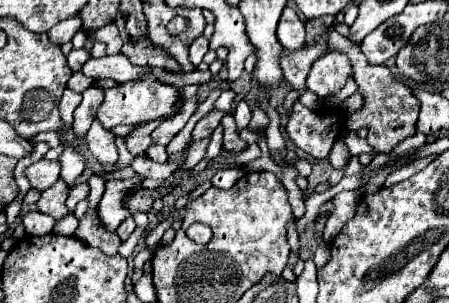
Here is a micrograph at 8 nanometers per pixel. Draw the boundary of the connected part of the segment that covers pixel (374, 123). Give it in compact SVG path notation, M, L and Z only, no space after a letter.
M328 28L328 50L344 52L352 60L354 68L354 80L358 84L358 90L364 94L364 108L348 116L346 128L348 130L360 130L368 128L368 144L376 154L390 154L402 140L416 134L416 120L418 120L418 104L412 96L410 88L406 88L386 66L370 66L368 60L364 60L364 54L360 52L360 46L356 46L352 40L338 34L334 28Z

